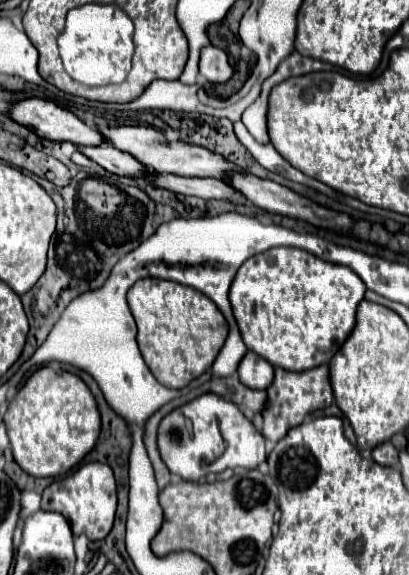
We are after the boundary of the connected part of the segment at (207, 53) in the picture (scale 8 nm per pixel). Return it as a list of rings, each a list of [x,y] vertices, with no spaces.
[[[209,44],[202,49],[199,60],[199,75],[211,84],[226,83],[234,69],[228,61],[228,53]]]

